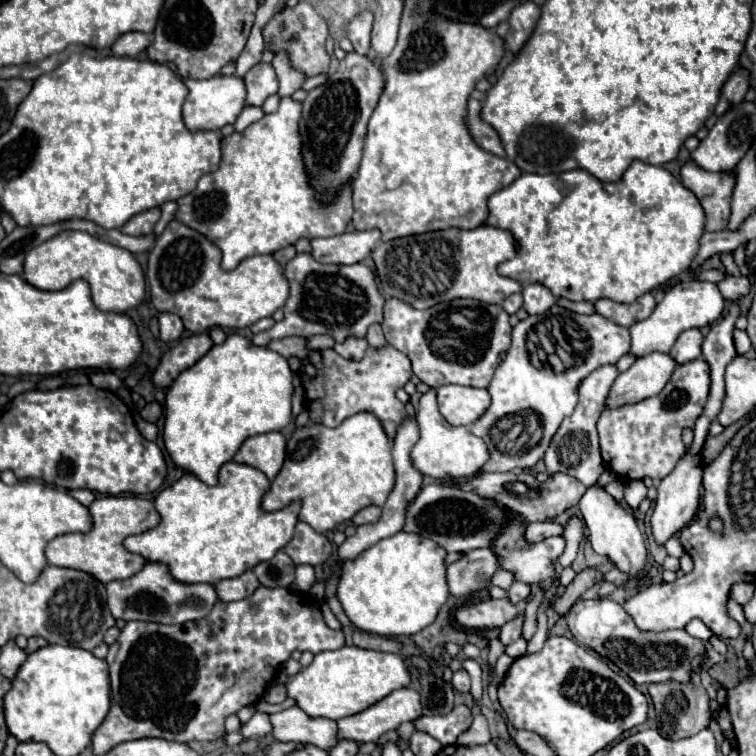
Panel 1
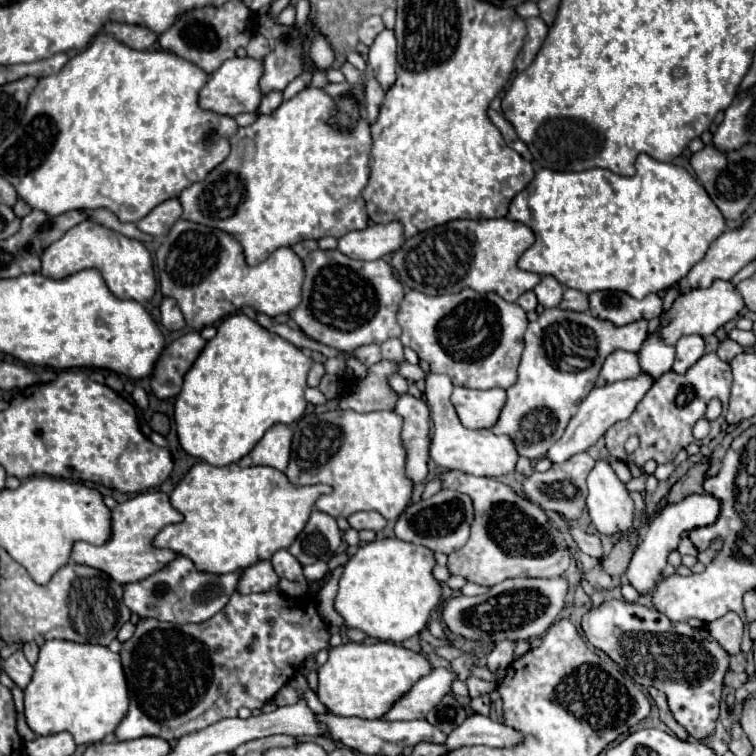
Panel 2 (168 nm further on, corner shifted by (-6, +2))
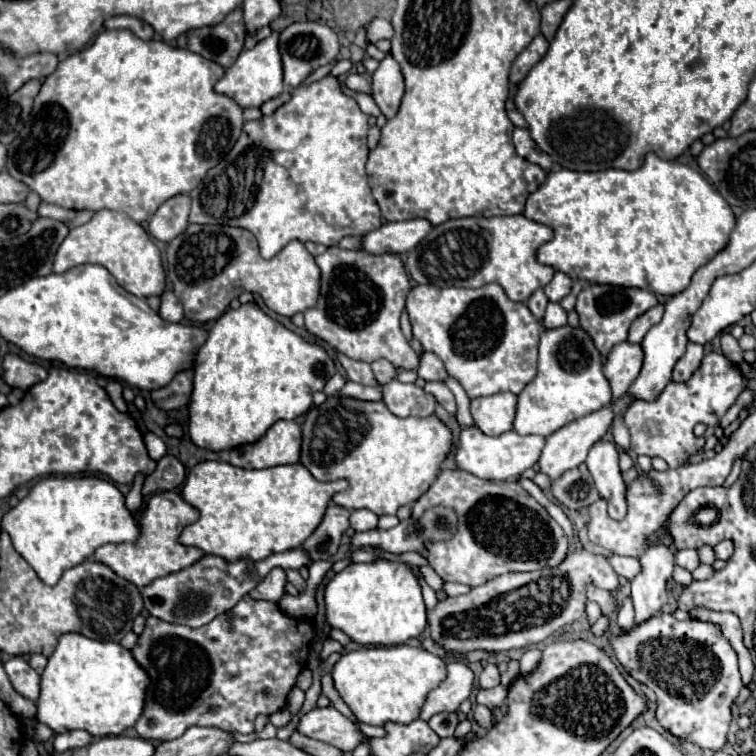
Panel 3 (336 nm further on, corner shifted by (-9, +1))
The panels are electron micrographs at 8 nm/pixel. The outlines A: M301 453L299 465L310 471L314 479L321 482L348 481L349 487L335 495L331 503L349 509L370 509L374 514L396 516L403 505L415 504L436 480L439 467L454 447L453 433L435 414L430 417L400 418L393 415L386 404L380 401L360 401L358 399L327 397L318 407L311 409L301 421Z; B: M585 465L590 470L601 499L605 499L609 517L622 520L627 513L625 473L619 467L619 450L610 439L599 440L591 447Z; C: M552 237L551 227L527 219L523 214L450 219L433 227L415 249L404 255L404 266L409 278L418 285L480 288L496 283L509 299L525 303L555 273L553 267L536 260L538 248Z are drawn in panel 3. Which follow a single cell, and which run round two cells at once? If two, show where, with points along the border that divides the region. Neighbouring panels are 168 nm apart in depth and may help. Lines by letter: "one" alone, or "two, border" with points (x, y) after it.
A: one
B: one
C: one

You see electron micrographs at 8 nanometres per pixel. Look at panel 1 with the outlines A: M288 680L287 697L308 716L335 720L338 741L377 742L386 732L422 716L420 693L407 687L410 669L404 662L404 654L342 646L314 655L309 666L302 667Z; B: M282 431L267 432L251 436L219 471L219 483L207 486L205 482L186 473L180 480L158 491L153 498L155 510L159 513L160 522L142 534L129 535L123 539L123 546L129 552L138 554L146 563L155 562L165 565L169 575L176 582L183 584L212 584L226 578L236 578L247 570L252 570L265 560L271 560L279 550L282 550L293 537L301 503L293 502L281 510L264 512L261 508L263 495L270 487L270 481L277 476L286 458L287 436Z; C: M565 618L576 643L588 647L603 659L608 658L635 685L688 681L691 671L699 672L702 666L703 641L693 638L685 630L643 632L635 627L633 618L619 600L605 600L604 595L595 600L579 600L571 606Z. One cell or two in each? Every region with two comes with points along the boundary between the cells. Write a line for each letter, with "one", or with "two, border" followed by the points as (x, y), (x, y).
A: two, border (406, 687), (395, 689), (364, 709), (351, 715), (340, 717), (336, 721)
B: two, border (232, 461), (252, 465), (269, 481)
C: one

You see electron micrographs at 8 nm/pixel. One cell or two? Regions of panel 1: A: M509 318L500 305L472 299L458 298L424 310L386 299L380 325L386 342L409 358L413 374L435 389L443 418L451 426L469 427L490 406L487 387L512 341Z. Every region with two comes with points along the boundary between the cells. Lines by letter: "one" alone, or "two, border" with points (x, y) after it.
A: two, border (435, 389), (445, 383), (458, 383), (486, 389)

